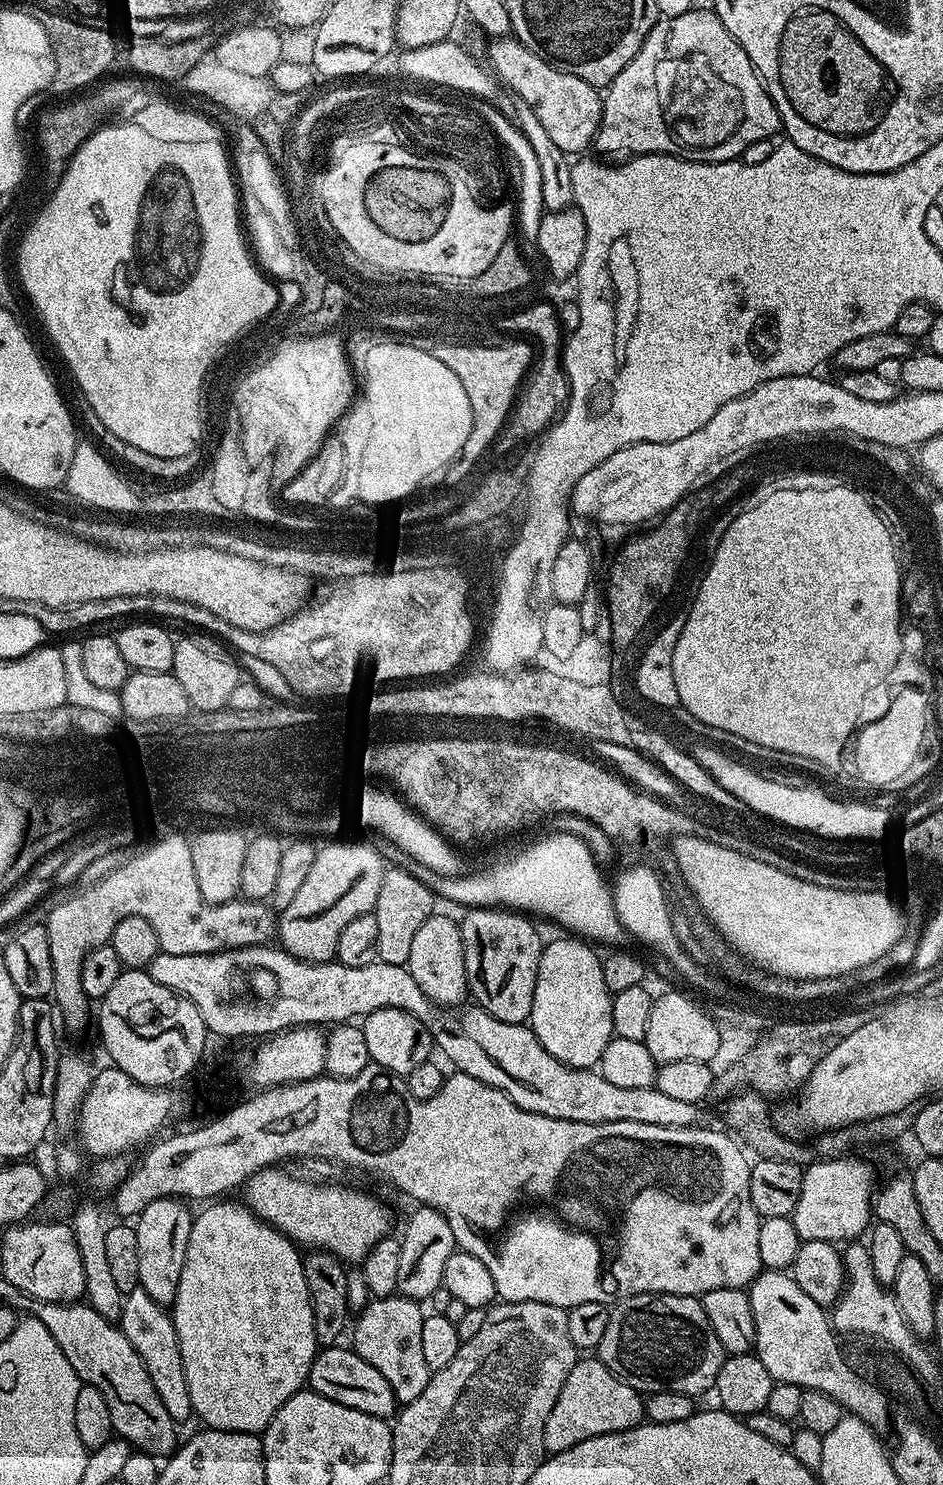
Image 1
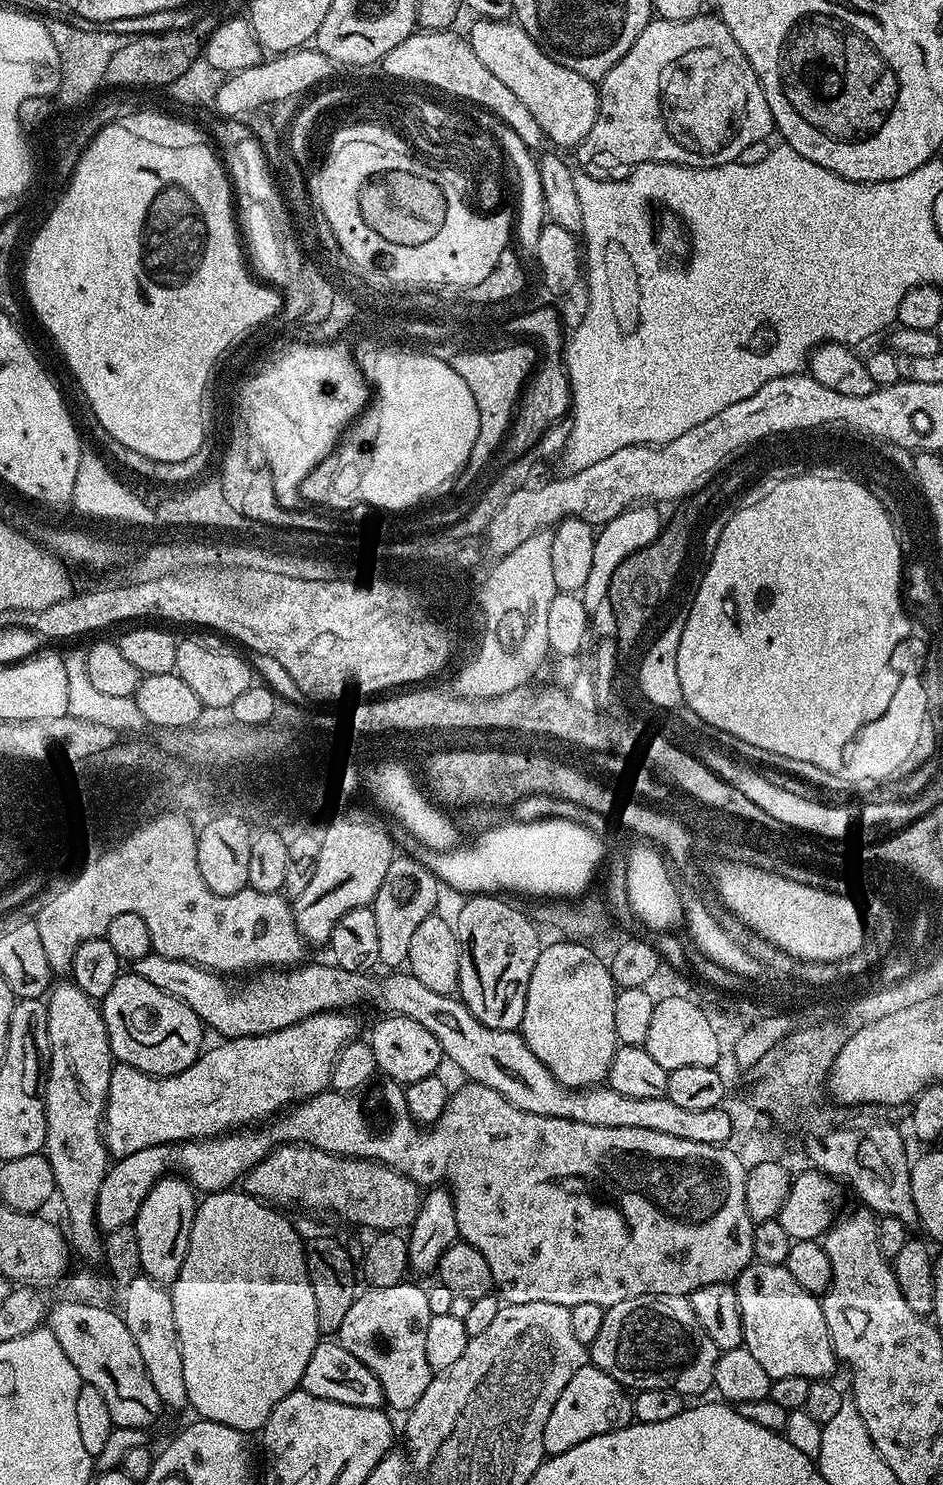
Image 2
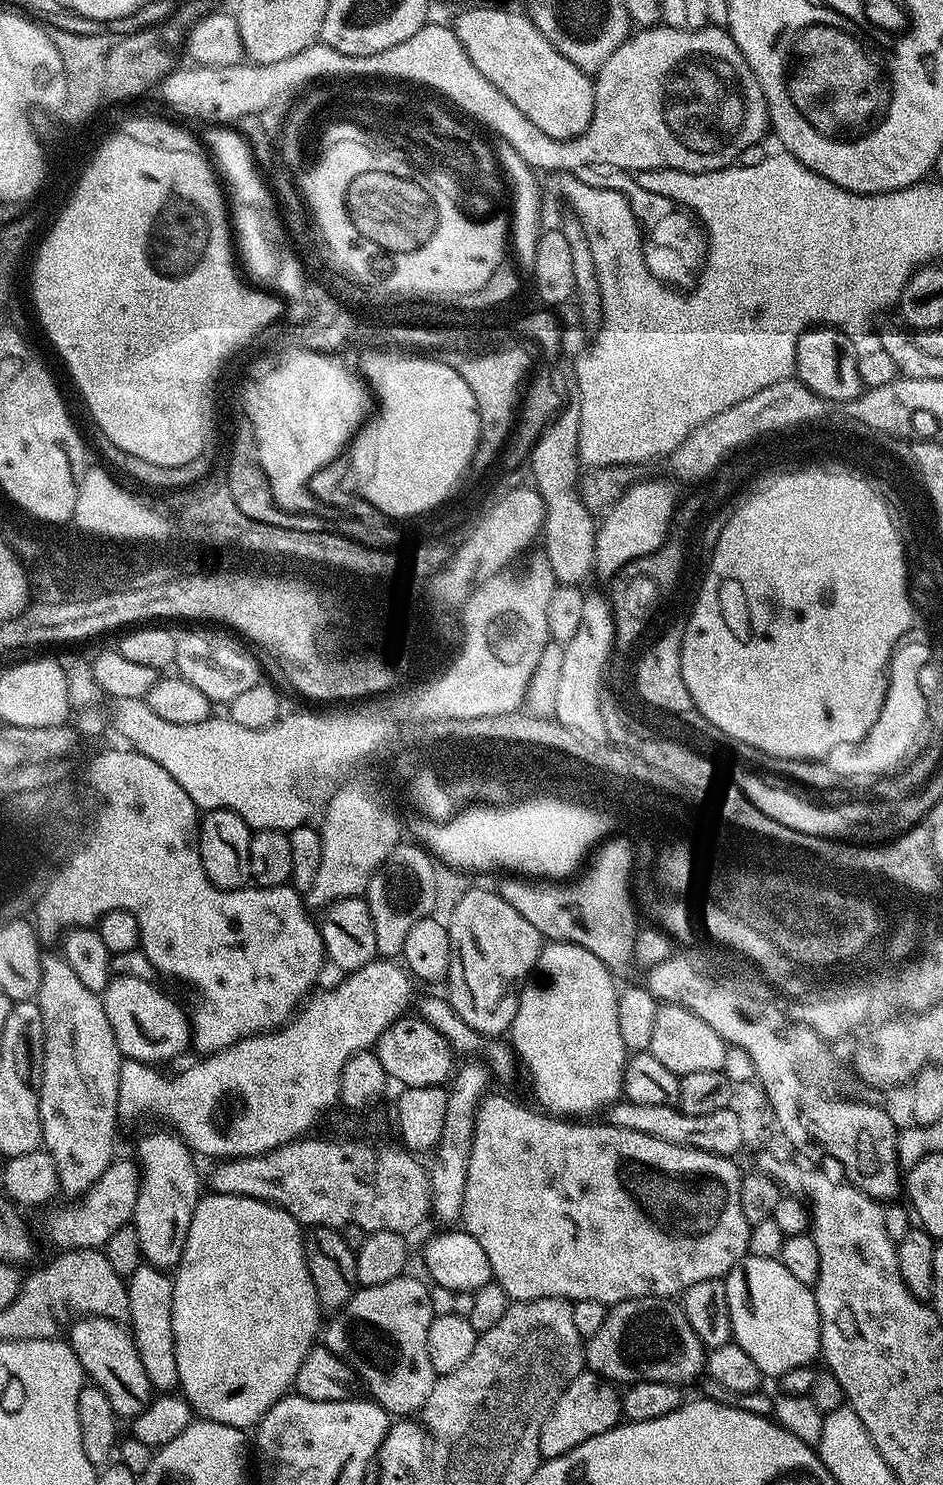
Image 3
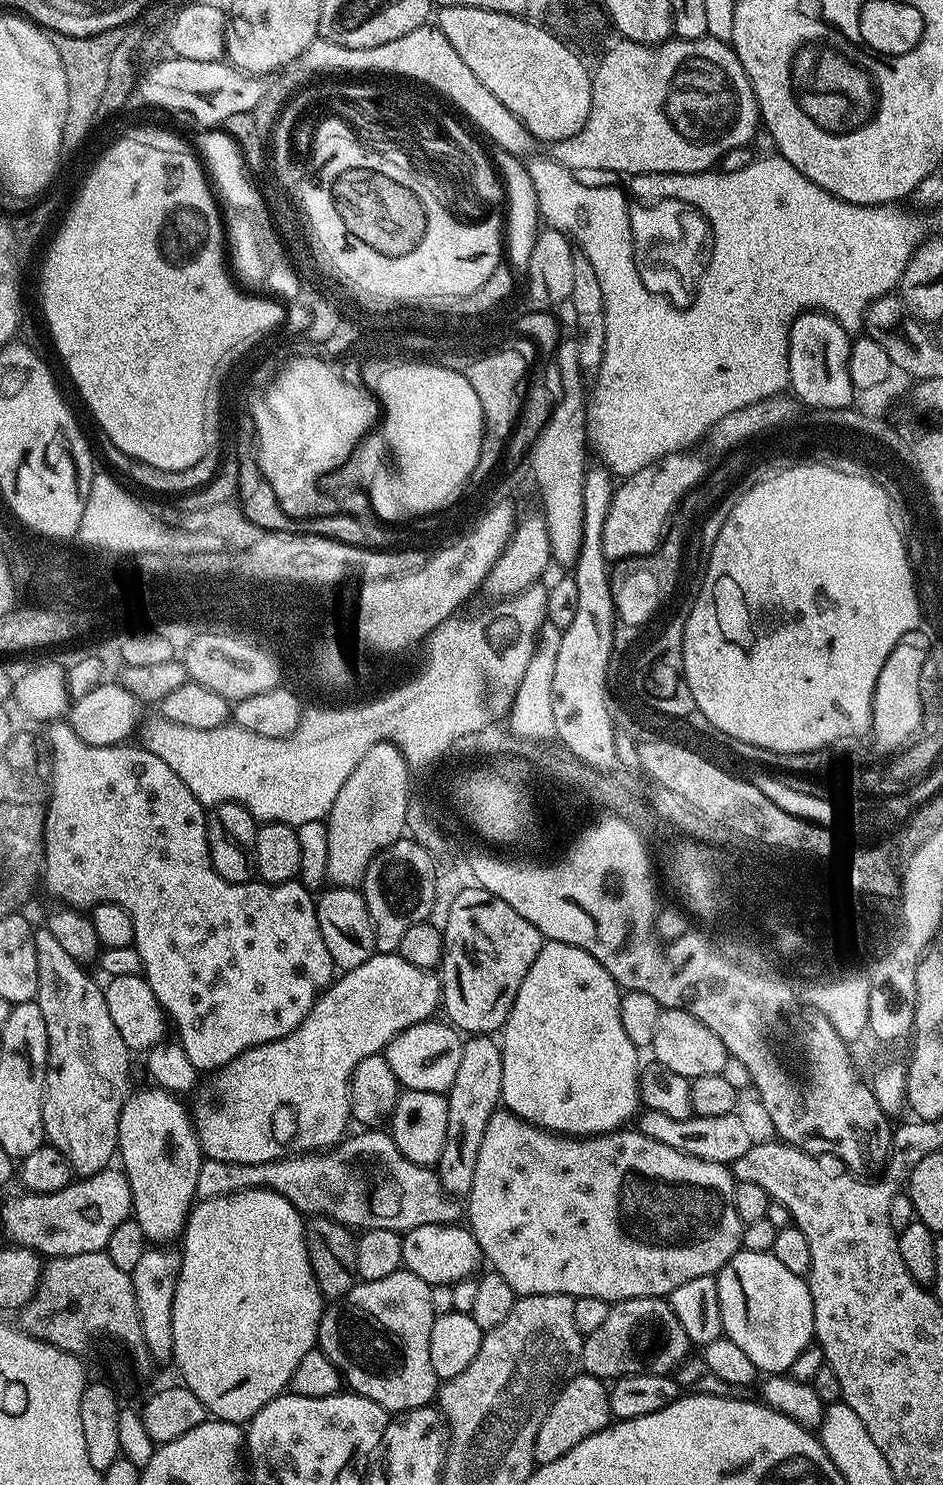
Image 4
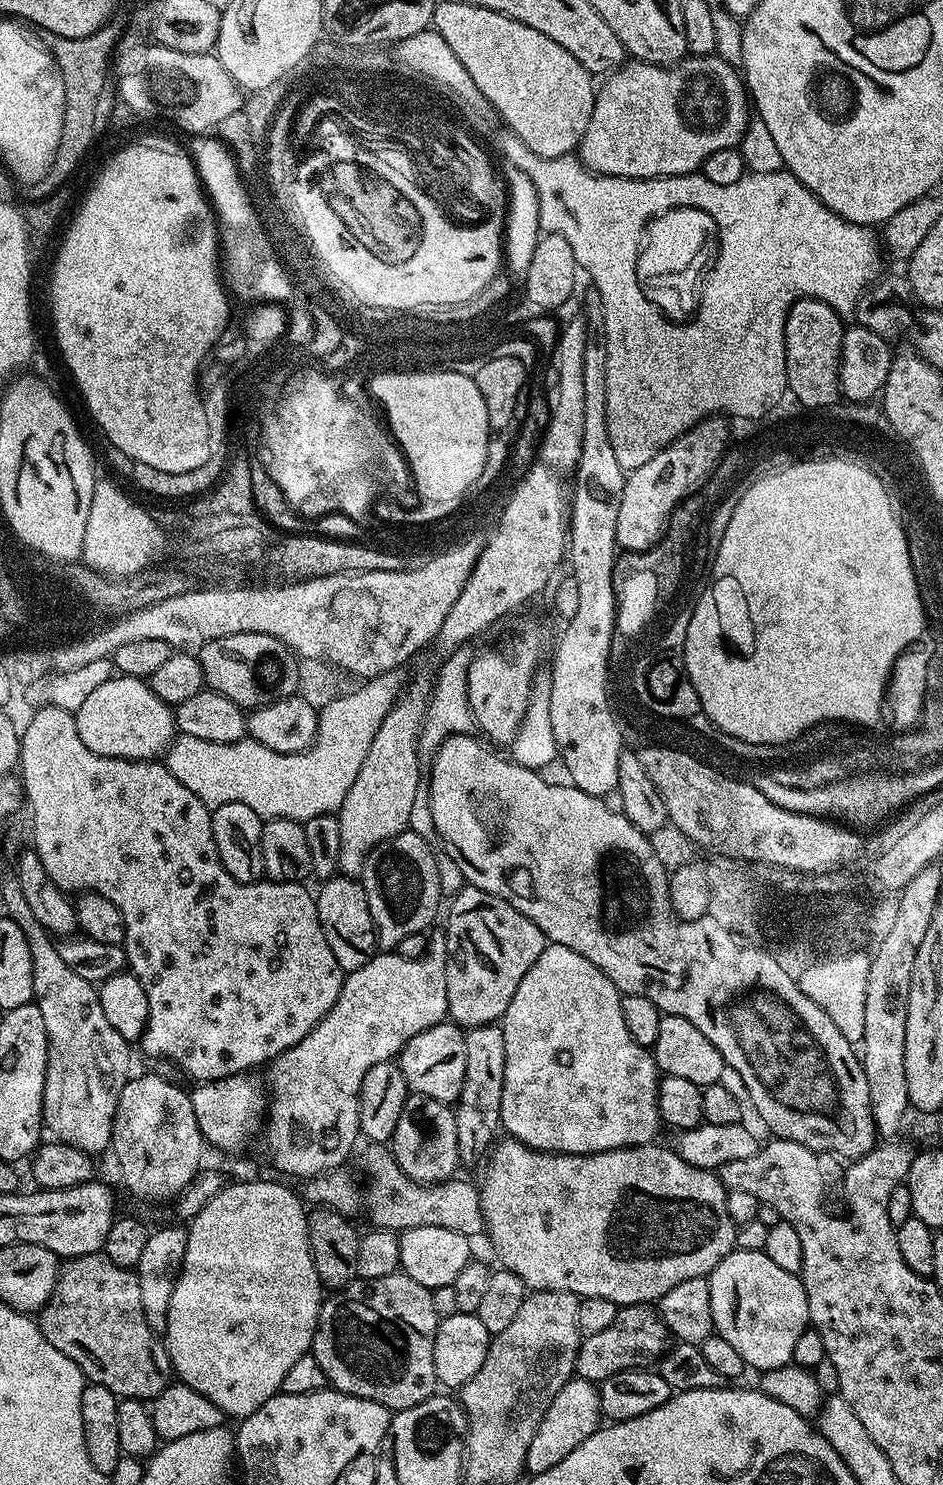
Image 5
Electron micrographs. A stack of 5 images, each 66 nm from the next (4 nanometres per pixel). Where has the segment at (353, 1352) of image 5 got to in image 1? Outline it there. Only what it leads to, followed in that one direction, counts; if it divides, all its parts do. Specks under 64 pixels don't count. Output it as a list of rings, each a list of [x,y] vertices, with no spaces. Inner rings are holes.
[[[399,1294],[372,1298],[358,1312],[351,1329],[351,1347],[390,1382],[390,1390],[394,1390],[394,1398],[400,1406],[414,1402],[428,1385],[430,1373],[422,1354],[422,1322],[426,1312],[420,1308],[423,1307],[417,1301]]]

